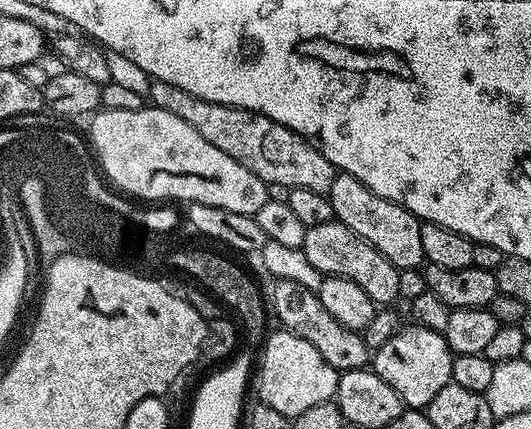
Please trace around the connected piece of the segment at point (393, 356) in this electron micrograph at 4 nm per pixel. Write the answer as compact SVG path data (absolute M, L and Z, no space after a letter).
M404 325L386 341L386 345L375 351L370 367L382 381L386 381L386 385L390 385L390 389L394 389L394 393L398 393L398 397L402 397L405 408L427 409L434 396L452 382L453 354L441 332Z

